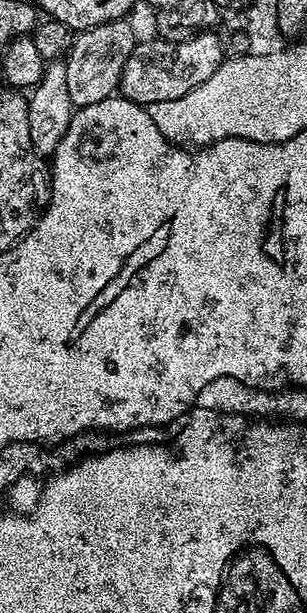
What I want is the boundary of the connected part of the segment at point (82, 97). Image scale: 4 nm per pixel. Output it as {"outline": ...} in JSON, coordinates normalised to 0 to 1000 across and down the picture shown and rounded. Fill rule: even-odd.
{"outline":[[[417,31],[365,33],[241,57],[231,82],[205,100],[218,114],[218,148],[231,152],[241,178],[336,170],[384,148],[401,108],[453,70],[453,59],[420,38]]]}

